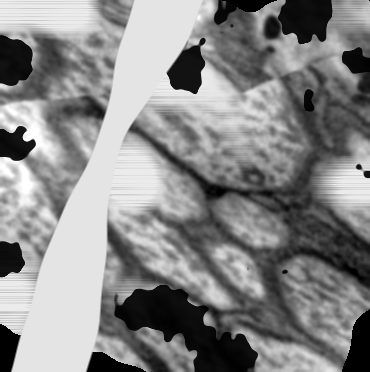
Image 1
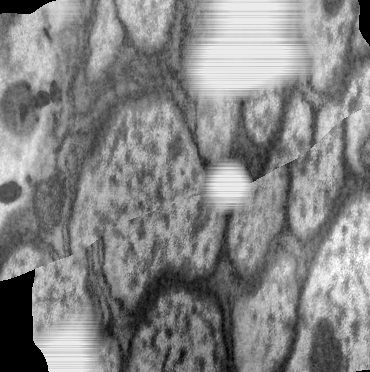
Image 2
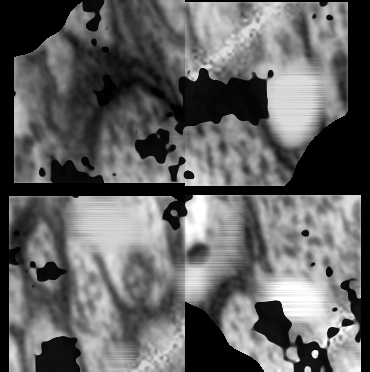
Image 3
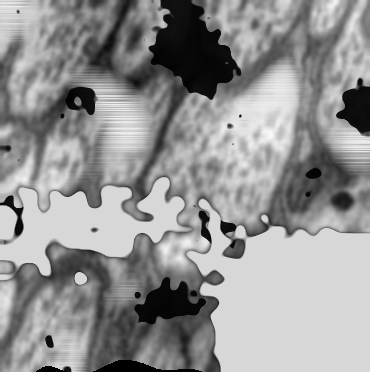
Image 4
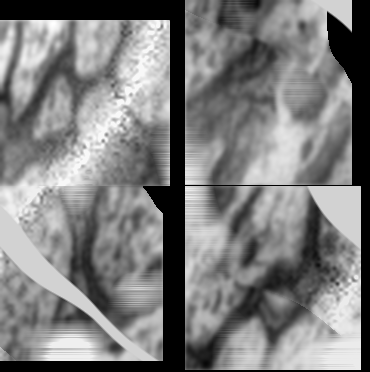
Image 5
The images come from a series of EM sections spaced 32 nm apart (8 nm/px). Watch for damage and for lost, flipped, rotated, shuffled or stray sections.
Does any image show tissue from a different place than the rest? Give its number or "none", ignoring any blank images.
none

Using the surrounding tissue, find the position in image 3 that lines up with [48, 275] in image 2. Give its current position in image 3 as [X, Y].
[244, 338]

